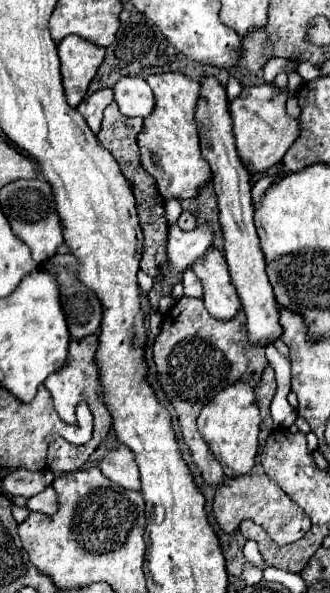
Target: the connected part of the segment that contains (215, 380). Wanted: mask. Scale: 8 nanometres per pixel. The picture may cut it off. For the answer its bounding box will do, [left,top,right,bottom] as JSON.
[154,296,268,486]

